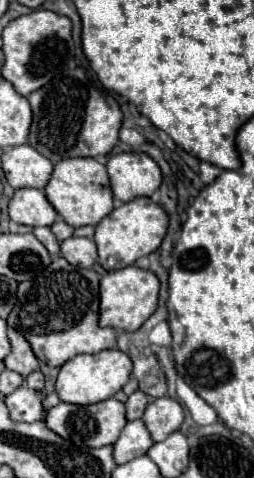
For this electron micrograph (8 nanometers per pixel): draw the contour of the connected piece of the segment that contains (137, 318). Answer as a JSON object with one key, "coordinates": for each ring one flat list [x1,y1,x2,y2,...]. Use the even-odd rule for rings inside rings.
{"coordinates":[[127,266,121,270,111,270,101,278,101,308,99,308,99,324,111,326,115,330,135,332,141,324,155,312,159,302,159,278,151,270,143,270,139,266]]}

